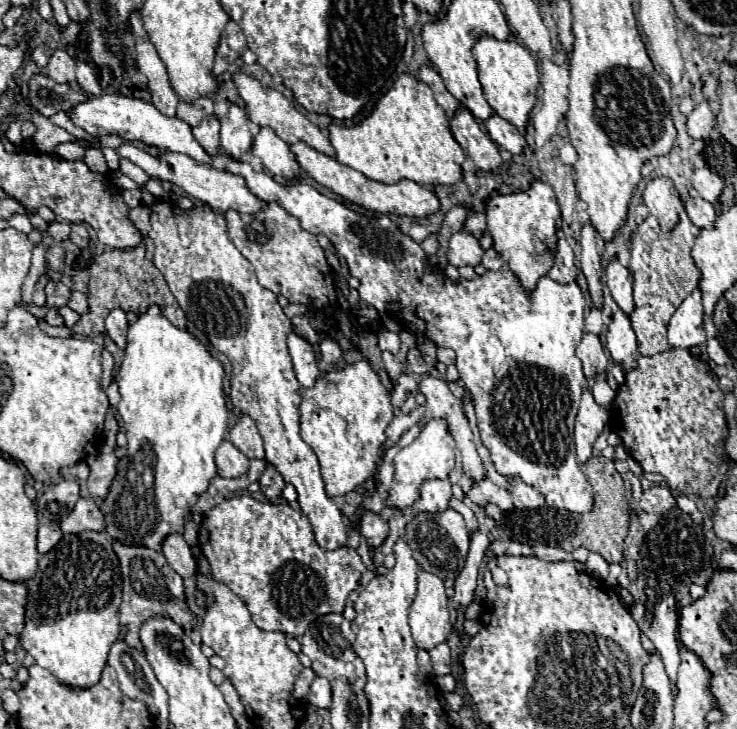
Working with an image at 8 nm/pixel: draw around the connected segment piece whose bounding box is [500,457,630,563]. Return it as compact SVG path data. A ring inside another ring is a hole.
M590 457L586 463L580 463L582 473L592 485L594 507L588 513L568 513L560 509L512 509L502 515L500 531L504 537L512 541L520 541L524 545L552 545L564 551L574 551L578 547L586 547L592 553L602 555L608 563L622 561L622 541L628 533L628 517L630 509L624 497L624 483L620 473L614 469L614 461L604 457Z

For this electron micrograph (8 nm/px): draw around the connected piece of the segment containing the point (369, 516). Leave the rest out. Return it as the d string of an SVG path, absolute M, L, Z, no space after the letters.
M366 511L366 513L360 517L360 531L362 531L362 535L368 539L368 545L376 549L376 547L382 545L382 541L384 541L386 535L388 535L388 523L386 523L378 513Z

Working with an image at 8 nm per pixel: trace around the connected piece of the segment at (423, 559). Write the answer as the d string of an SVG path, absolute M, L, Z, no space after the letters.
M446 509L442 513L418 513L406 525L404 539L410 545L414 559L420 563L420 567L424 571L434 573L442 579L454 579L460 573L460 569L464 567L464 561L468 555L470 533L466 529L462 515L454 509Z

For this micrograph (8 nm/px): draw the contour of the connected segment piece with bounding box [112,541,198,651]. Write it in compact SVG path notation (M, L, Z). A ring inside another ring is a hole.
M114 541L112 545L114 545L114 553L118 555L118 561L120 561L122 581L124 581L124 585L122 585L124 597L122 597L122 605L120 605L120 623L128 627L124 641L130 647L136 647L138 651L142 651L140 639L138 639L138 629L142 627L142 623L148 617L154 617L154 615L170 617L178 625L182 625L186 631L190 631L192 627L198 625L196 615L190 613L190 609L186 605L182 577L166 563L166 559L160 551L148 549L144 545L120 545L120 541Z

